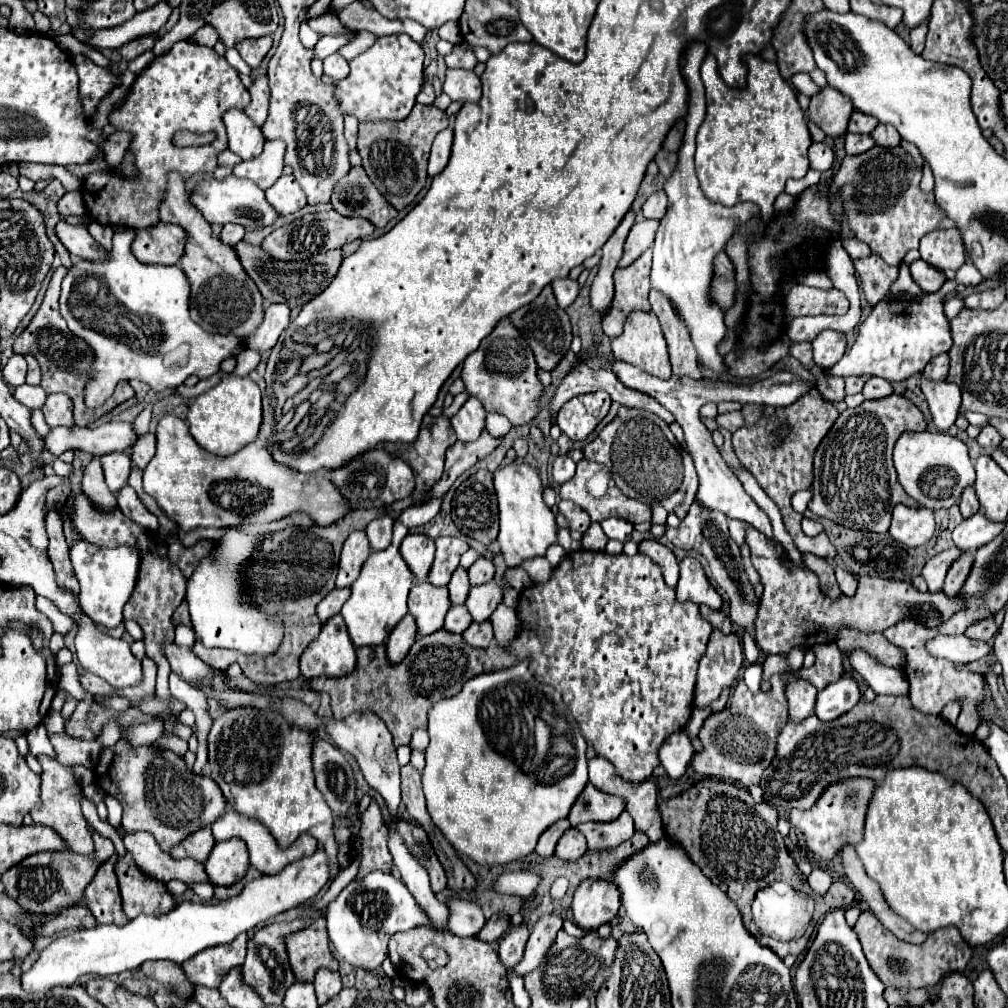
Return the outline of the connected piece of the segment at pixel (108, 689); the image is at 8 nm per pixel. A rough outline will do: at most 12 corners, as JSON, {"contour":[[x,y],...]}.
{"contour":[[89,672],[79,675],[82,687],[92,695],[108,697],[117,690]]}

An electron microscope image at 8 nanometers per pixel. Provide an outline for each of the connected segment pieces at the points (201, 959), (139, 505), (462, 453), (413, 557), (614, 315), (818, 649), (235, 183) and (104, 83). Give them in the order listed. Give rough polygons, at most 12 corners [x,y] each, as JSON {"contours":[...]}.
{"contours":[[[247,934],[201,950],[183,964],[193,984],[219,988],[221,974],[241,966]],[[131,486],[119,490],[121,512],[147,530],[157,518],[143,506]],[[487,430],[447,450],[445,472],[429,492],[443,496],[477,460],[501,444]],[[407,534],[399,548],[417,582],[427,580],[435,542]],[[651,250],[615,270],[603,332],[617,338],[633,310],[649,308]],[[837,644],[813,648],[817,662],[797,676],[817,690],[843,676],[843,652]],[[255,182],[195,184],[189,200],[207,222],[273,226],[279,212]],[[83,54],[71,62],[79,74],[79,100],[91,116],[119,74],[99,68]]]}

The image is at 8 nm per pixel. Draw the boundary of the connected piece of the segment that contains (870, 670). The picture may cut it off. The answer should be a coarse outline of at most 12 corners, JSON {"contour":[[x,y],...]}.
{"contour":[[865,650],[851,652],[853,670],[875,694],[909,696],[901,670],[875,662]]}

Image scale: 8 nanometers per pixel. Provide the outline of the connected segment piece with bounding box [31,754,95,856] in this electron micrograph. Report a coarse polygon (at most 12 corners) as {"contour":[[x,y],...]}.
{"contour":[[51,756],[43,766],[43,808],[35,824],[61,834],[67,850],[93,856],[81,814],[81,788],[69,766]]}

